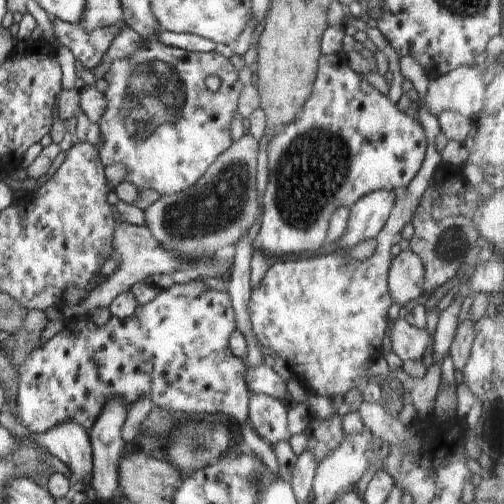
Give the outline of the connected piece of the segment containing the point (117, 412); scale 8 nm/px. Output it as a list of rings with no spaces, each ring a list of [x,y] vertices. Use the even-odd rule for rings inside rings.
[[[112,399],[102,407],[98,418],[92,428],[88,431],[92,454],[93,454],[93,476],[90,486],[94,488],[97,499],[101,503],[110,502],[114,496],[114,490],[118,488],[117,472],[119,458],[123,454],[125,442],[121,436],[121,428],[127,417],[128,407],[120,399]]]

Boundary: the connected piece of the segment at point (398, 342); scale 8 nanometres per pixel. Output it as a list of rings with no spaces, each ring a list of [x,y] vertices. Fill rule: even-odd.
[[[396,319],[390,330],[391,351],[403,361],[421,359],[429,342],[428,332],[417,330],[406,319]]]

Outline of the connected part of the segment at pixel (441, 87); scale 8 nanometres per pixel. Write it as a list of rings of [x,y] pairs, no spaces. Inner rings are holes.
[[[464,65],[446,74],[429,80],[426,96],[424,96],[423,107],[435,117],[444,111],[462,113],[467,119],[476,118],[483,107],[483,98],[486,90],[486,82],[483,81],[483,71],[478,72],[472,65]]]

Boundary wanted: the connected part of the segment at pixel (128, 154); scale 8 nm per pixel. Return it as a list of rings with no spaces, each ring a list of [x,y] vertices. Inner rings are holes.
[[[154,39],[148,41],[142,40],[142,44],[135,48],[135,51],[123,59],[116,59],[110,64],[109,71],[103,76],[108,87],[103,92],[106,97],[106,108],[101,119],[98,120],[100,128],[100,143],[95,144],[99,152],[100,160],[104,166],[110,166],[119,162],[127,168],[126,181],[133,184],[138,190],[156,190],[161,195],[175,195],[183,190],[190,188],[197,180],[202,178],[202,175],[208,170],[208,167],[224,152],[232,143],[232,138],[229,135],[229,127],[232,117],[237,111],[238,96],[244,85],[238,79],[238,72],[230,63],[228,57],[224,57],[221,53],[210,51],[209,53],[201,53],[196,51],[180,50],[176,47],[171,47]]]

